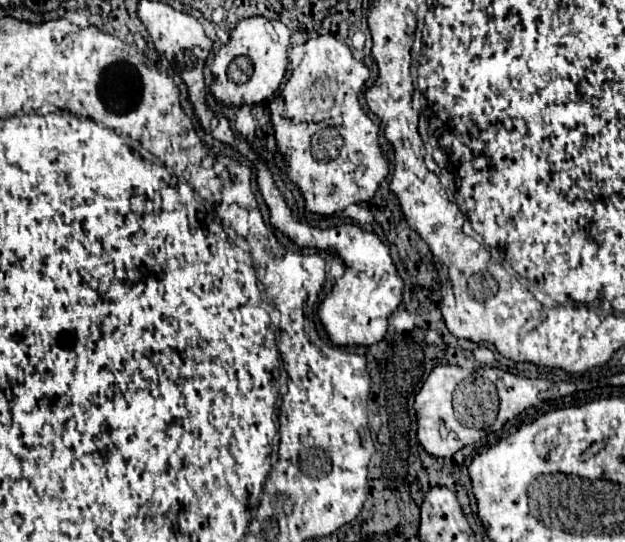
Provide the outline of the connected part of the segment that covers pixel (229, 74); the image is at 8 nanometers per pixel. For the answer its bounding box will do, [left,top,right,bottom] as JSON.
[210,17,292,107]

